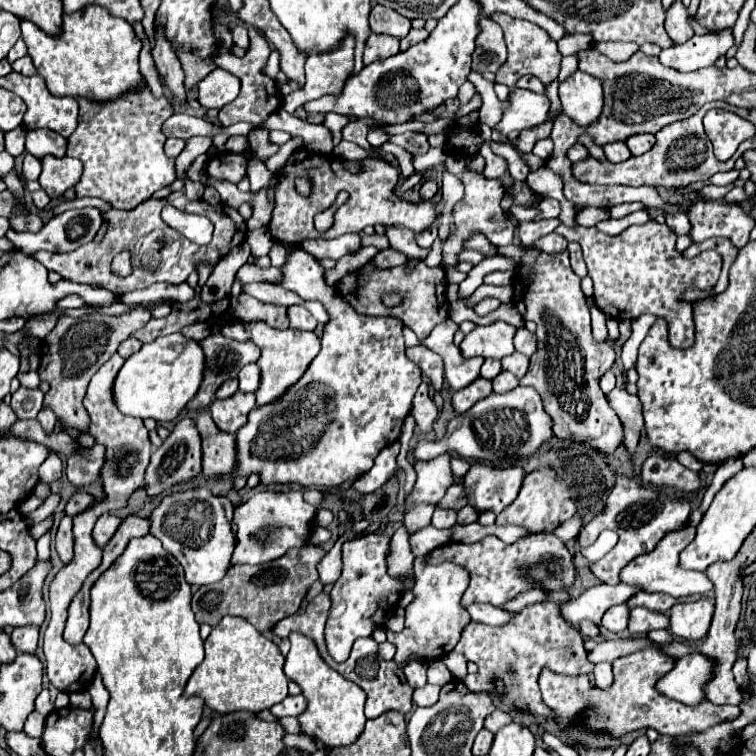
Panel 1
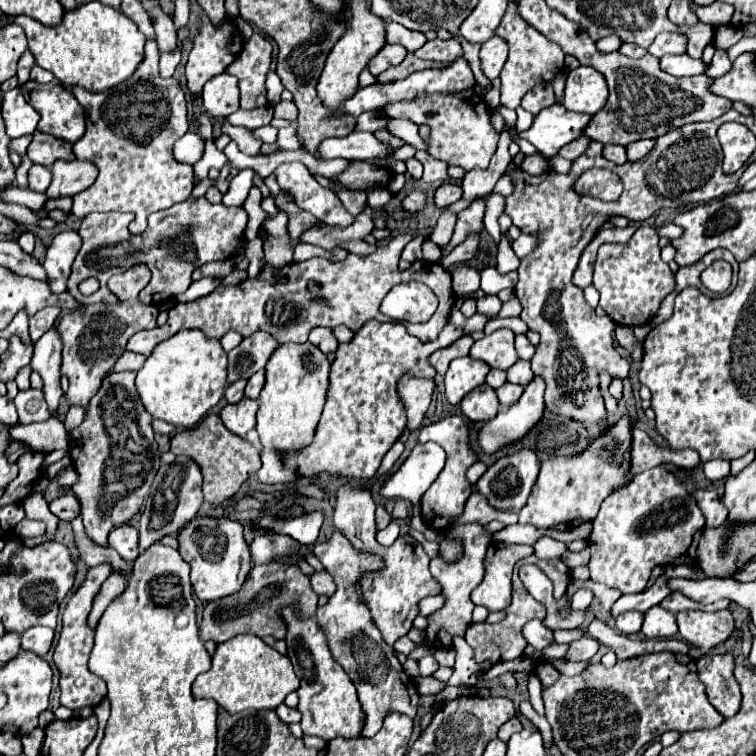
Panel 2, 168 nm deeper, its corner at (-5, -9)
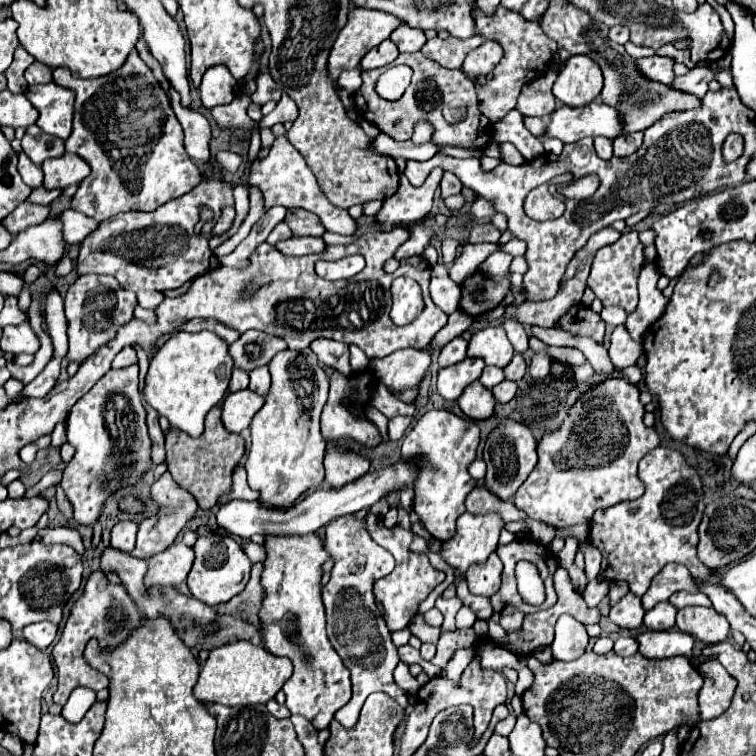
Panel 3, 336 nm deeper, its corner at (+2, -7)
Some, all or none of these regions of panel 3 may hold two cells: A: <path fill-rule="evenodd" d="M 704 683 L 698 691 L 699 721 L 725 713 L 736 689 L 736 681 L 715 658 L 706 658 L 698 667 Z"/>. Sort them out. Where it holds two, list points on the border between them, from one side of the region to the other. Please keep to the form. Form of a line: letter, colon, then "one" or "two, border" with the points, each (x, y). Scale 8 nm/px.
A: one

